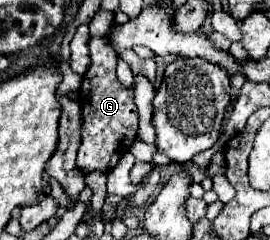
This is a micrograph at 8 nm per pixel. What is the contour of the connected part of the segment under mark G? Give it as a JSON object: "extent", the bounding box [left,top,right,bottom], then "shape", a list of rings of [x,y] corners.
{"extent":[77,37,139,175],"shape":[[[91,37],[89,39],[89,57],[91,65],[83,77],[79,89],[79,103],[83,109],[83,143],[77,155],[77,167],[83,175],[91,171],[107,173],[117,161],[129,151],[131,143],[137,137],[139,115],[137,105],[133,101],[133,87],[123,87],[115,75],[117,53],[109,45],[107,37]]]}

